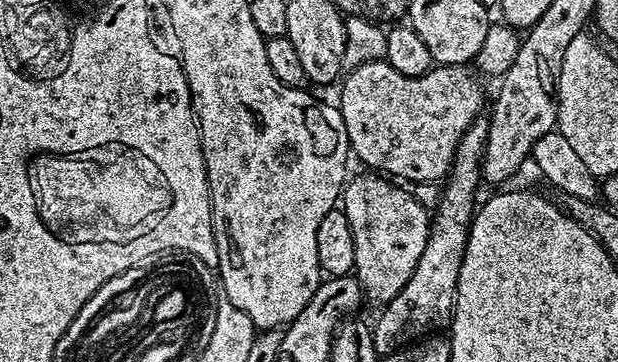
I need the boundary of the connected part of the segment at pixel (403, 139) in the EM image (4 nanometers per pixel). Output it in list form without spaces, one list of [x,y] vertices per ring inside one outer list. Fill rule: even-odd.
[[[383,59],[350,68],[342,76],[343,88],[337,98],[339,112],[345,121],[345,133],[351,143],[350,154],[367,166],[364,168],[408,184],[435,183],[438,179],[440,182],[451,170],[461,137],[469,125],[480,118],[483,91],[475,77],[476,72],[463,65],[435,65],[421,77],[405,77],[405,73],[397,73],[397,69]]]

